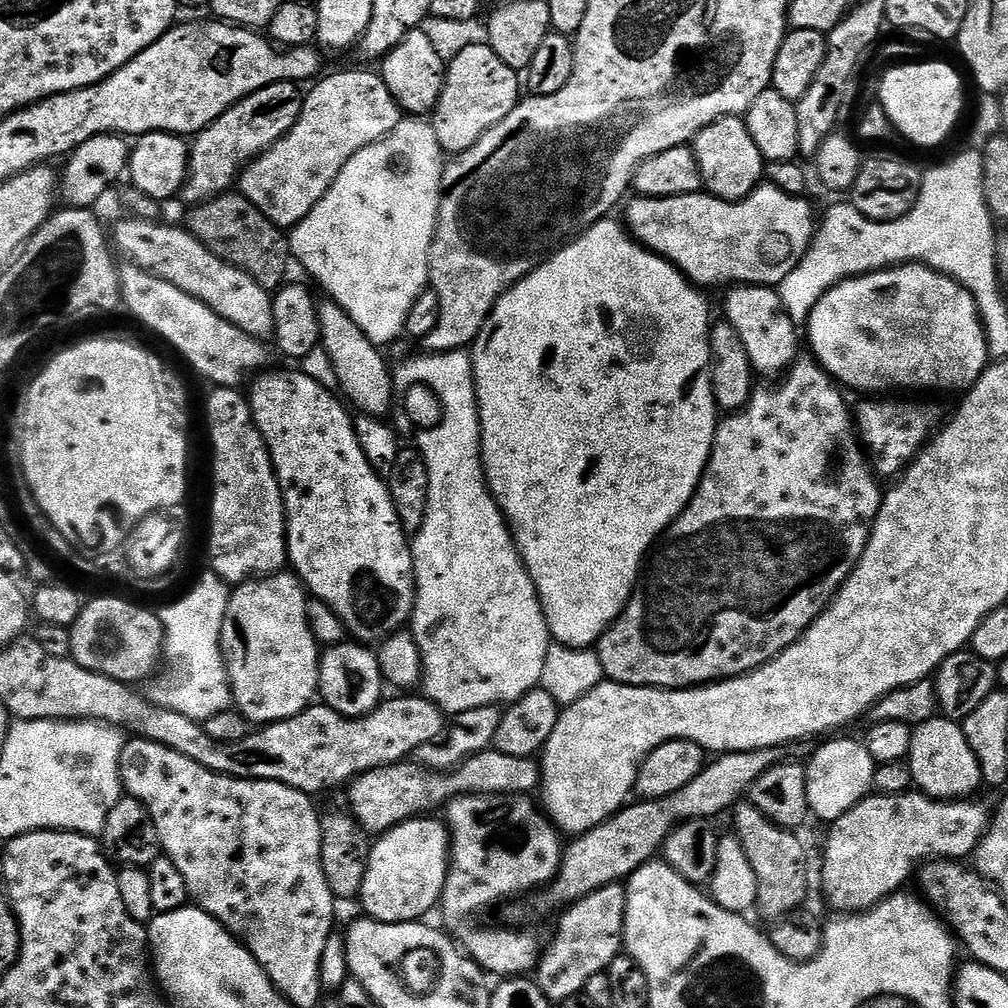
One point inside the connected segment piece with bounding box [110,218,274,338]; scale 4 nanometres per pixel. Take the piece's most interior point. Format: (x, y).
(173, 254)

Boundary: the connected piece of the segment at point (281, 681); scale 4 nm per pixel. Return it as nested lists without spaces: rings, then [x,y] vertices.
[[[285,570],[274,576],[261,576],[246,580],[231,589],[226,618],[222,622],[220,649],[232,685],[232,703],[235,711],[247,718],[249,725],[276,724],[286,718],[294,718],[313,707],[320,690],[321,645],[316,643],[308,625],[310,596],[299,575]]]

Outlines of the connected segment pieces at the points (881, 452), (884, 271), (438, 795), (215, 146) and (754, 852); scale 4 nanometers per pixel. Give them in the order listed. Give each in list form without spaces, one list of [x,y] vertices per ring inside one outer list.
[[[868,398],[854,412],[854,427],[877,477],[896,478],[915,460],[920,449],[941,427],[940,412],[932,404],[911,404],[908,398]]]
[[[898,264],[894,268],[882,268],[878,272],[867,272],[865,276],[852,276],[848,280],[841,280],[838,286],[834,286],[826,294],[822,294],[818,306],[814,306],[814,310],[810,314],[810,318],[806,325],[806,331],[808,331],[808,340],[812,343],[812,349],[810,349],[811,355],[820,364],[821,368],[823,368],[837,384],[843,386],[845,389],[853,388],[856,392],[868,392],[864,394],[912,394],[908,392],[960,392],[959,394],[964,394],[967,393],[969,388],[973,388],[974,385],[976,385],[978,378],[990,364],[988,347],[986,346],[986,334],[984,333],[984,327],[980,321],[980,311],[974,302],[974,298],[960,285],[959,282],[950,279],[949,276],[943,276],[941,272],[935,272],[933,268],[927,268],[924,264]]]
[[[495,750],[479,752],[451,772],[443,774],[421,768],[415,762],[401,762],[367,772],[351,781],[348,804],[365,833],[383,834],[398,824],[423,817],[431,808],[443,809],[458,796],[518,796],[532,794],[540,787],[540,765],[533,757],[514,758]]]
[[[283,80],[251,92],[234,107],[226,109],[211,126],[195,133],[190,144],[188,178],[182,189],[182,200],[188,206],[204,204],[227,193],[252,161],[274,147],[295,126],[302,114],[305,97],[305,93],[296,88],[299,87],[295,83]]]
[[[741,802],[732,809],[730,819],[736,829],[734,835],[740,840],[750,867],[757,879],[755,911],[760,911],[768,922],[783,920],[797,911],[808,896],[808,856],[804,844],[795,831],[776,825],[754,803]]]

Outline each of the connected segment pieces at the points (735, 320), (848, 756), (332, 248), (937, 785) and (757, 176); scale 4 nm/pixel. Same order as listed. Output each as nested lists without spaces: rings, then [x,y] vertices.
[[[738,284],[729,287],[724,294],[724,312],[728,315],[725,316],[726,323],[738,330],[738,338],[742,338],[746,354],[750,354],[753,373],[757,377],[783,377],[798,359],[801,349],[800,340],[796,337],[798,325],[792,321],[790,314],[786,314],[779,291],[767,284]]]
[[[828,738],[823,741],[824,744],[812,756],[812,761],[806,764],[808,781],[806,782],[806,794],[808,795],[808,810],[813,817],[815,815],[820,820],[831,822],[842,818],[858,802],[862,802],[864,797],[872,792],[872,783],[874,782],[874,770],[876,761],[872,759],[867,743],[856,740],[836,740],[840,738]]]
[[[401,118],[398,126],[389,136],[358,150],[358,154],[354,154],[354,158],[350,158],[350,162],[346,162],[346,166],[342,166],[342,174],[338,174],[338,178],[334,178],[330,190],[326,190],[326,194],[320,199],[318,206],[314,206],[314,210],[310,210],[310,214],[306,218],[302,218],[302,222],[298,222],[287,237],[295,263],[297,260],[320,283],[320,288],[324,291],[323,295],[327,299],[333,300],[338,306],[342,306],[342,310],[346,310],[346,314],[350,314],[350,318],[354,318],[354,322],[358,322],[358,326],[362,326],[362,334],[366,334],[366,338],[370,338],[370,342],[374,342],[378,346],[392,344],[399,336],[405,335],[404,327],[406,318],[410,314],[410,306],[414,306],[414,302],[429,287],[428,275],[430,274],[432,243],[438,226],[440,197],[444,194],[445,163],[446,153],[438,142],[438,134],[432,123],[424,118]]]
[[[933,718],[915,725],[912,734],[912,751],[910,753],[910,763],[912,766],[912,783],[919,791],[923,792],[926,796],[931,796],[933,800],[962,800],[965,798],[972,798],[977,795],[976,791],[982,788],[982,770],[978,766],[978,758],[974,758],[974,750],[970,750],[970,742],[966,742],[966,734],[963,727],[957,721],[946,720],[943,718]]]
[[[727,116],[715,120],[697,134],[690,147],[696,155],[703,191],[709,196],[729,200],[733,204],[747,198],[765,179],[765,158],[758,146],[754,146],[754,138],[750,138],[750,130],[741,117]]]

